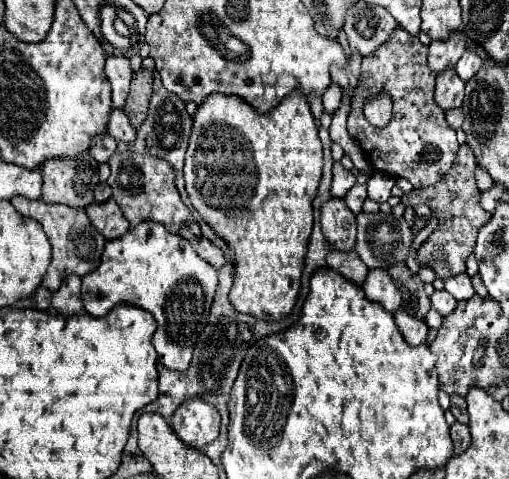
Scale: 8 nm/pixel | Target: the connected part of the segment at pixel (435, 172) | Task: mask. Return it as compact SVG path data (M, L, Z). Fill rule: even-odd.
M397 27L385 45L363 57L359 85L353 91L351 113L347 119L347 131L361 145L371 167L393 177L405 177L413 183L413 187L437 183L449 171L449 165L459 149L455 129L449 127L445 111L433 99L435 77L437 75L427 63L427 47L421 45L419 37L407 33L403 27ZM379 91L395 97L395 119L381 129L369 125L363 117L365 97Z

